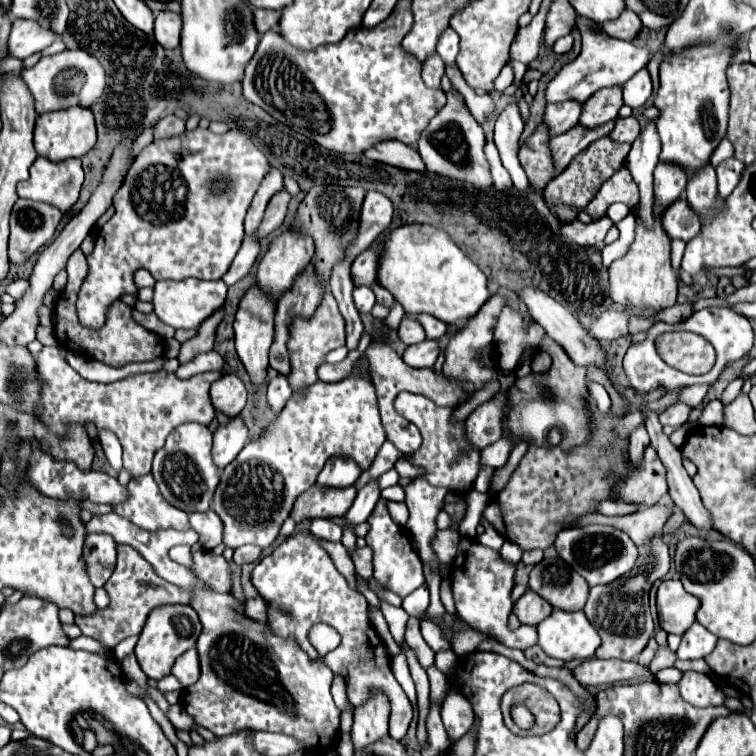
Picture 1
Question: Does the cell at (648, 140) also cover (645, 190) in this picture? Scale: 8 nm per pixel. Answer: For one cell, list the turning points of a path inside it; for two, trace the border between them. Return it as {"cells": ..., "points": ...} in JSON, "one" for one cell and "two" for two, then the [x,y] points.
{"cells":"one","points":[[648,165]]}

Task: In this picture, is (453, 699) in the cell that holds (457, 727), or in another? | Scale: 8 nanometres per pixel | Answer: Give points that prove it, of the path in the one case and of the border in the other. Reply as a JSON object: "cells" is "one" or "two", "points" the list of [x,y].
{"cells":"one","points":[[453,713]]}

